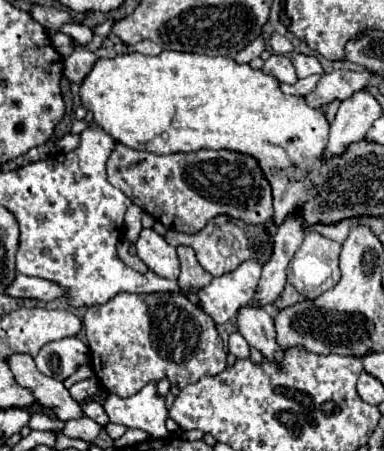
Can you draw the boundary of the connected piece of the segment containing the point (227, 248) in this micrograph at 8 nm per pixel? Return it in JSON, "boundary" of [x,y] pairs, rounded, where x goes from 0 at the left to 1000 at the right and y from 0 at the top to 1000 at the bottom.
{"boundary":[[[565,479],[560,488],[549,488],[549,497],[539,497],[539,506],[529,506],[529,514],[513,514],[508,523],[487,523],[487,519],[466,519],[456,510],[435,510],[430,532],[445,545],[466,545],[466,541],[497,545],[513,563],[518,585],[549,612],[581,612],[581,608],[612,599],[633,576],[648,576],[648,572],[664,572],[664,576],[690,585],[695,572],[706,568],[706,554],[711,554],[711,537],[695,523],[690,501],[633,497],[628,488],[602,488],[596,479]]]}

